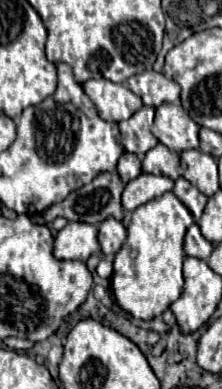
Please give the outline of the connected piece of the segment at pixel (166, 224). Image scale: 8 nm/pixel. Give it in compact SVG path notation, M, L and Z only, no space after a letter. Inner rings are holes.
M164 193L160 199L152 199L146 205L140 205L128 223L128 239L124 247L116 253L114 257L114 273L110 277L112 283L112 293L116 303L128 311L136 319L150 321L158 315L162 315L182 293L182 261L184 261L184 235L188 227L194 223L194 217L190 209L174 195L174 193Z

